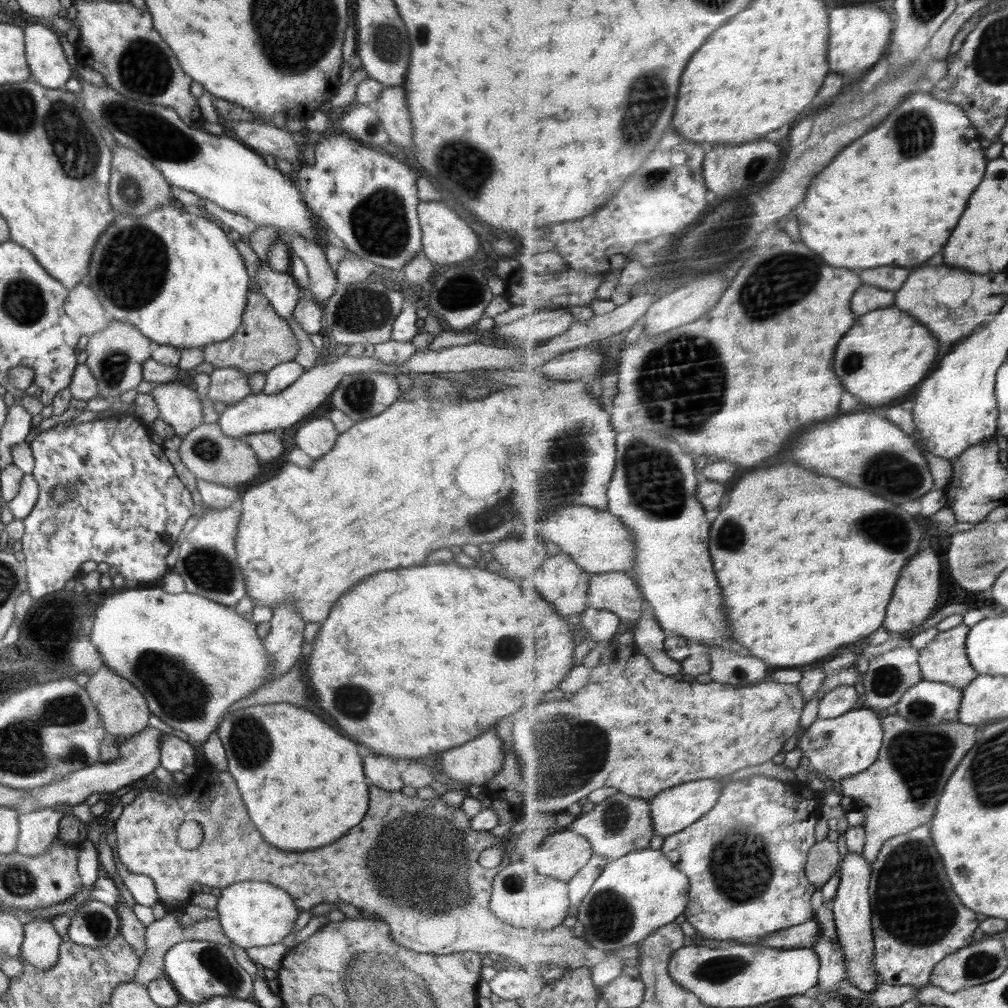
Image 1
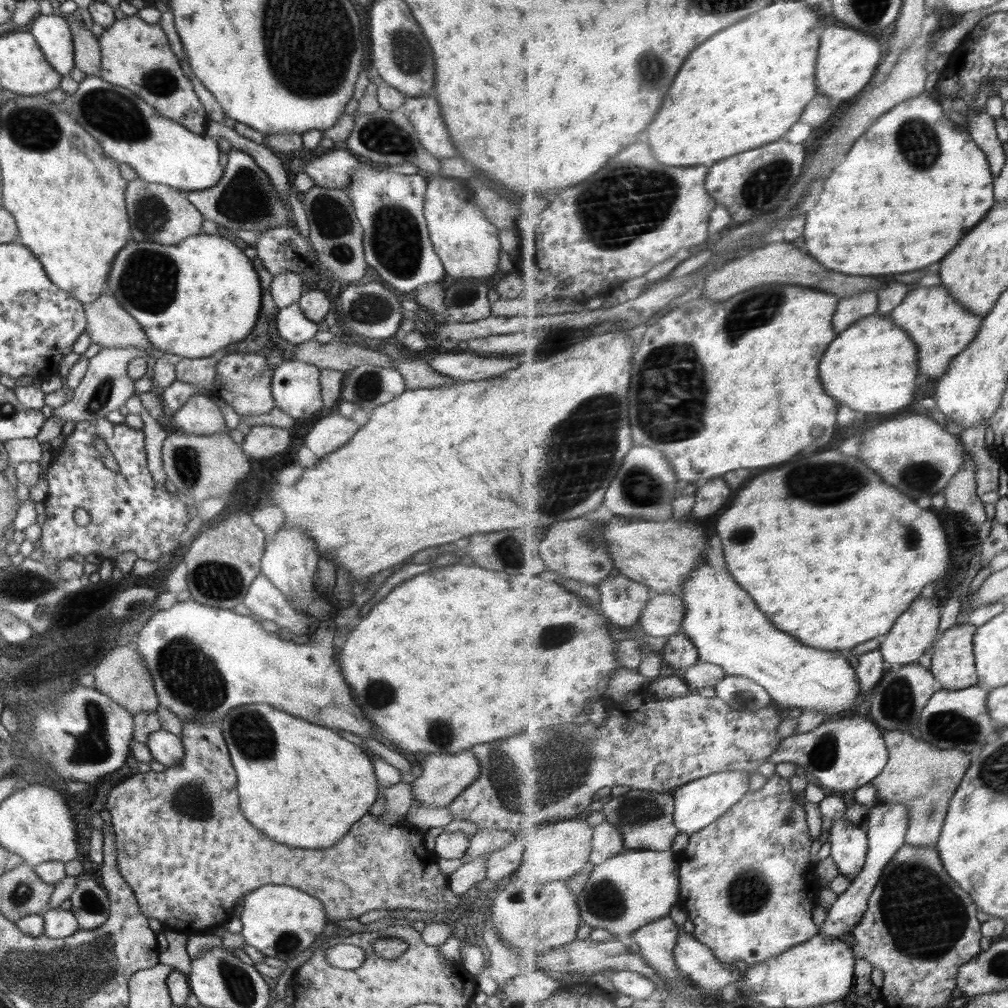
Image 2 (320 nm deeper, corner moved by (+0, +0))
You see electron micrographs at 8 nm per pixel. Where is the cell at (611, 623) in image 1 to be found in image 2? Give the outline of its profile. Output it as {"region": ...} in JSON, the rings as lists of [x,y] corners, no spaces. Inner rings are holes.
{"region":[[[610,575],[599,585],[601,608],[612,622],[621,627],[641,622],[643,612],[654,597],[647,584],[636,582],[626,575]]]}

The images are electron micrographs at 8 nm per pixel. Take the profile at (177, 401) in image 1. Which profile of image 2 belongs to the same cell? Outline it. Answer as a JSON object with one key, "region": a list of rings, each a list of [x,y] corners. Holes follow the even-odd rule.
{"region":[[[193,394],[173,415],[173,427],[185,435],[216,435],[228,432],[214,397]]]}

